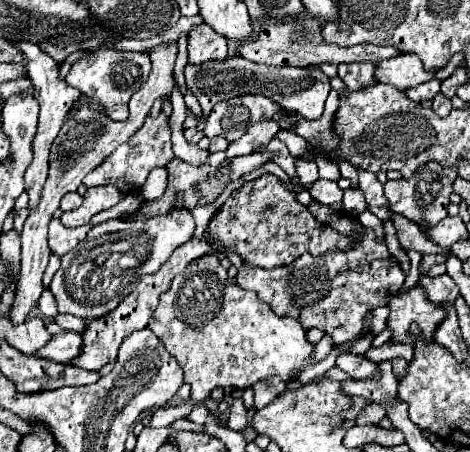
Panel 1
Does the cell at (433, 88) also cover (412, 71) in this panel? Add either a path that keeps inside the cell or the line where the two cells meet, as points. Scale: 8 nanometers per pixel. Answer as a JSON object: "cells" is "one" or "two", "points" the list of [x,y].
{"cells":"two","points":[[404,91],[408,88],[412,88],[412,86],[419,86],[424,82],[429,82],[430,80],[435,79]]}

